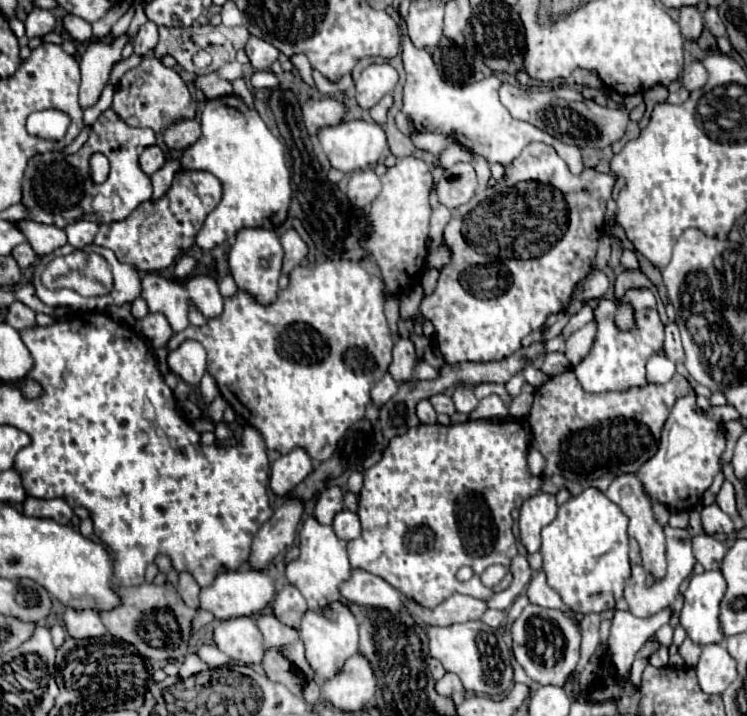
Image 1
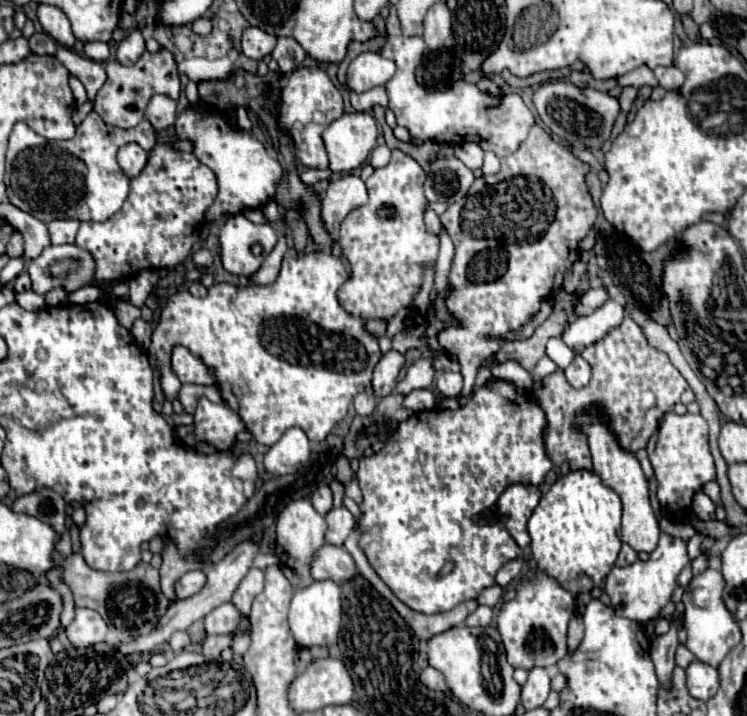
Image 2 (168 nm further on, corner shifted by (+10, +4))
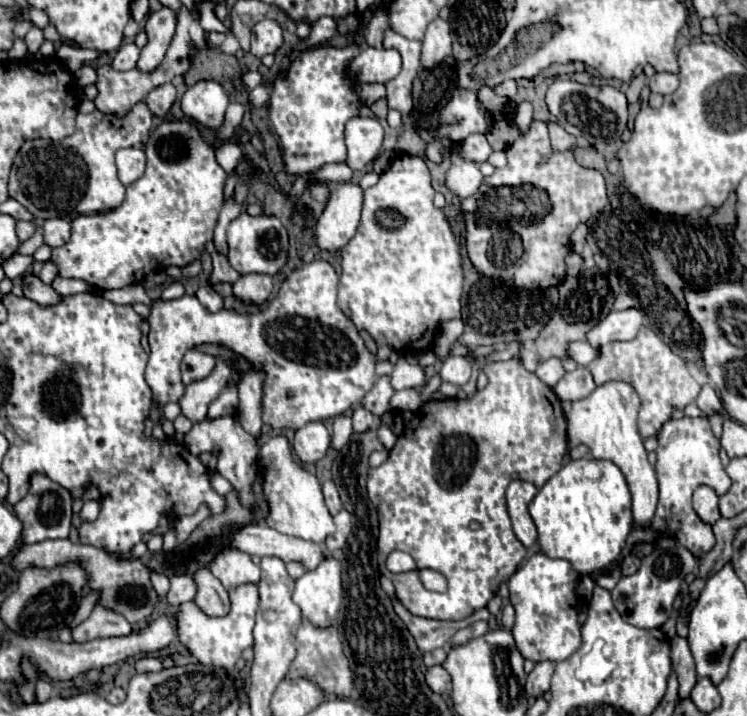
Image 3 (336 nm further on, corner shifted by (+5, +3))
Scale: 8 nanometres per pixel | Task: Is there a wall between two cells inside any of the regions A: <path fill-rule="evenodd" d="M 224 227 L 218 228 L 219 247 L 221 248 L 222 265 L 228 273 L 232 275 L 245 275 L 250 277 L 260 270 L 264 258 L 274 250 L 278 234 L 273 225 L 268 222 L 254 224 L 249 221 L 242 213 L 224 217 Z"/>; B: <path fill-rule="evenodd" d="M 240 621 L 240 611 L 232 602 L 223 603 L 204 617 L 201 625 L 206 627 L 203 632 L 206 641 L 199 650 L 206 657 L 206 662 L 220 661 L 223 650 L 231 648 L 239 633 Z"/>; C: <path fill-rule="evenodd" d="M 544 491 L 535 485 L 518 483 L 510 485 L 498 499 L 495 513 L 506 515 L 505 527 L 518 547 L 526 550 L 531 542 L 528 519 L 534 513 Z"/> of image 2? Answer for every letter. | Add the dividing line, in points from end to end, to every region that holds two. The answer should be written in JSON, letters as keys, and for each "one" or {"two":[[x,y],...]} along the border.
{"A":"one","B":{"two":[[237,633],[234,631],[227,634],[204,635]]},"C":"one"}

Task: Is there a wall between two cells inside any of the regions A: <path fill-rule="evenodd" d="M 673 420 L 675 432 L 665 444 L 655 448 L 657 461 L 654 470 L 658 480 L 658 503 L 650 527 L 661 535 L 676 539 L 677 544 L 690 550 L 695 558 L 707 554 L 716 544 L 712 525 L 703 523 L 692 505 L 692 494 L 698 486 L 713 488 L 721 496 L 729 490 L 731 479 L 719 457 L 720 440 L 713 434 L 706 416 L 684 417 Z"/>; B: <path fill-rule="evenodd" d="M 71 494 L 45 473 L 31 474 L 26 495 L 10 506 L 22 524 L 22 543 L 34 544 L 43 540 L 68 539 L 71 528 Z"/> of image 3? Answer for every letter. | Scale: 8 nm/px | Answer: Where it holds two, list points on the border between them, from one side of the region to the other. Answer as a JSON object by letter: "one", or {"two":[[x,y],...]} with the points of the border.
{"A":"one","B":"one"}

